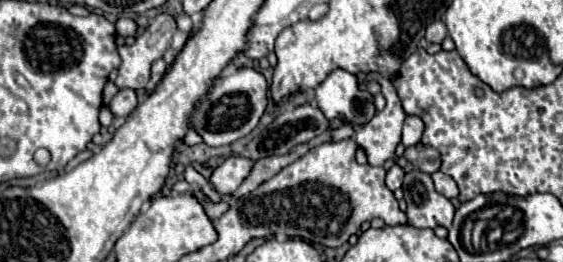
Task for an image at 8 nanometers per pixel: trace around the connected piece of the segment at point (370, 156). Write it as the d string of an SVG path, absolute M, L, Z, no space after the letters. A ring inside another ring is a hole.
M375 77L381 85L381 93L387 101L383 111L377 111L367 125L351 125L355 129L355 141L365 149L367 161L371 165L383 165L387 159L393 159L395 147L401 141L401 127L405 113L401 99L395 93L395 87L385 77Z

